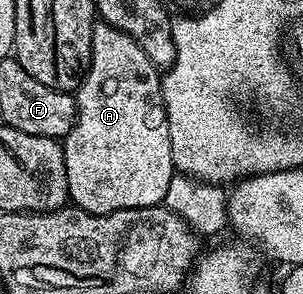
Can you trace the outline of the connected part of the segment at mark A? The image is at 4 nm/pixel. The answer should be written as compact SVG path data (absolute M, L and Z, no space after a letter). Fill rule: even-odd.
M95 23L90 41L92 42L90 65L86 68L82 83L76 89L78 117L74 119L72 130L64 137L64 143L62 144L66 169L68 170L70 200L85 212L91 212L97 216L106 216L109 212L124 210L125 208L152 208L161 205L168 194L168 182L172 182L176 173L172 162L172 146L168 143L168 118L166 117L166 107L162 101L162 76L159 69L154 67L154 63L148 58L148 54L144 54L144 50L140 50L140 46L132 37L116 30L111 24Z

